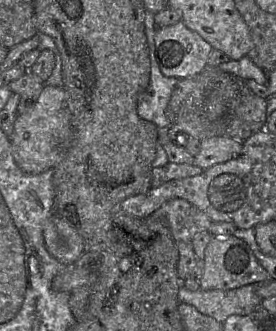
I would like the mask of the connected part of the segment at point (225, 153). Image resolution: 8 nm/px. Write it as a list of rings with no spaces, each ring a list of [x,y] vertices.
[[[211,137],[200,141],[199,152],[192,164],[205,170],[215,164],[237,157],[242,151],[242,142],[229,137]]]

